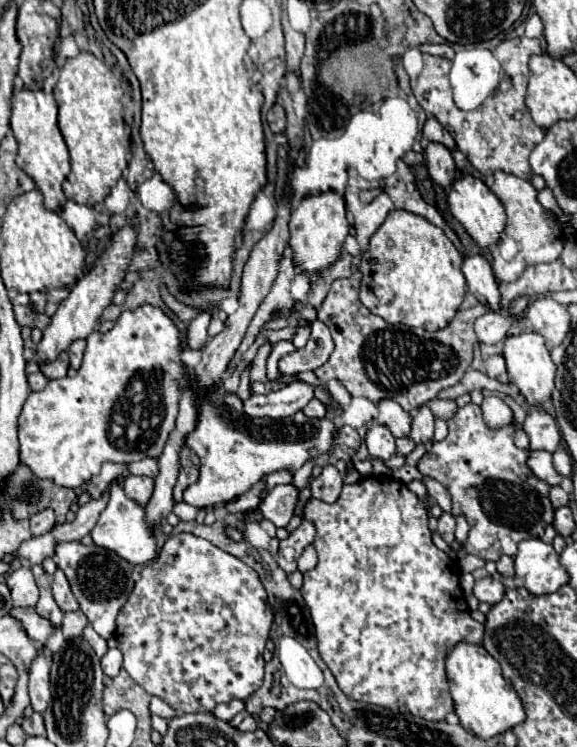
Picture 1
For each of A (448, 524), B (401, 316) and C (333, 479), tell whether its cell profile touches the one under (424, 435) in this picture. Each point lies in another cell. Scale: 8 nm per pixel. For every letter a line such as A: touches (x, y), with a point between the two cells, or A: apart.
A: apart
B: apart
C: apart

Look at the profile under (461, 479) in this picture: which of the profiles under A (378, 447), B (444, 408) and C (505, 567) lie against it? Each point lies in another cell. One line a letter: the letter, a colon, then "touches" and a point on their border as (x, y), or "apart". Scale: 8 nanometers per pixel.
A: apart
B: touches (454, 414)
C: touches (504, 554)

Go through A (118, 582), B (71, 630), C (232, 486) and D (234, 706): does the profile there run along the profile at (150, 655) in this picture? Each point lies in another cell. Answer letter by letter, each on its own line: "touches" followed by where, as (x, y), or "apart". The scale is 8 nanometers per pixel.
A: touches (120, 609)
B: apart
C: apart
D: touches (228, 701)

